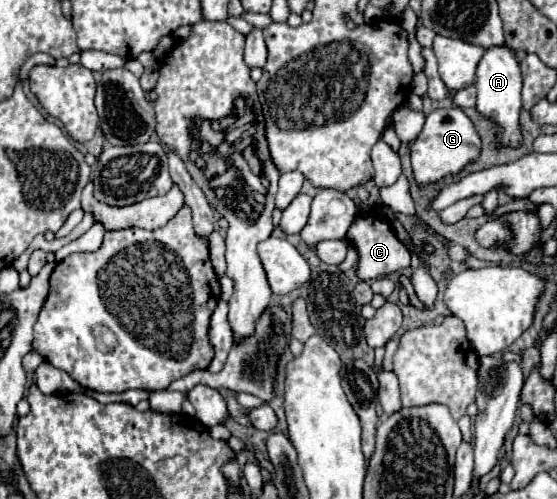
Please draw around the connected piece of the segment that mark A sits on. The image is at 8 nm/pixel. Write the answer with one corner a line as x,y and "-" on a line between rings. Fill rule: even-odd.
508,45
488,47
484,57
478,63
476,89
478,89
476,109
486,117
496,119
496,123
502,129
502,143
504,145
518,147
522,143
522,135
518,129
518,117
520,117
520,109
522,109
522,99
520,99
522,73
520,73
520,65
516,59
516,51
510,49

